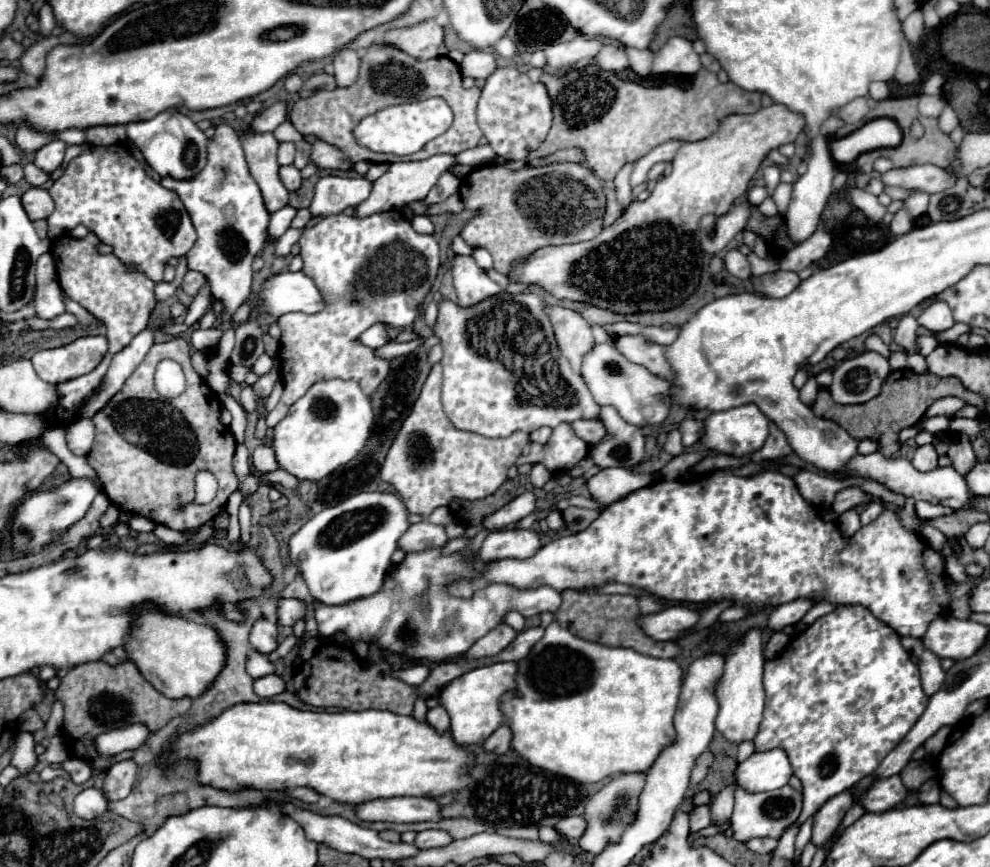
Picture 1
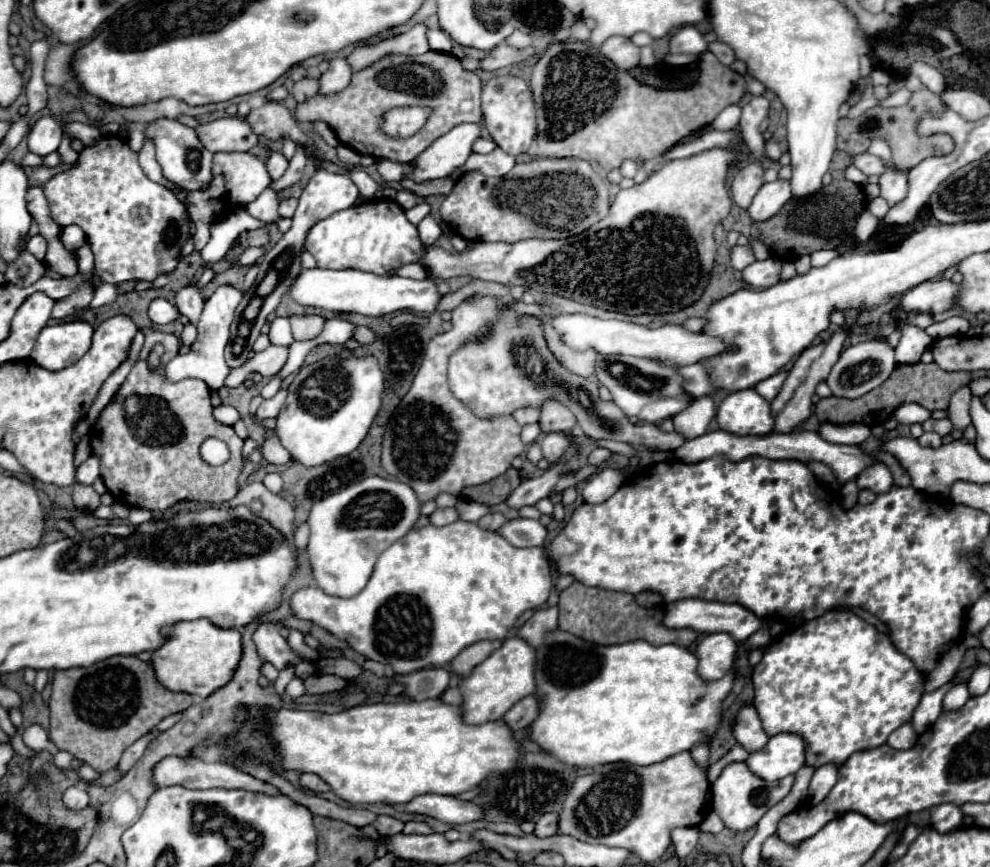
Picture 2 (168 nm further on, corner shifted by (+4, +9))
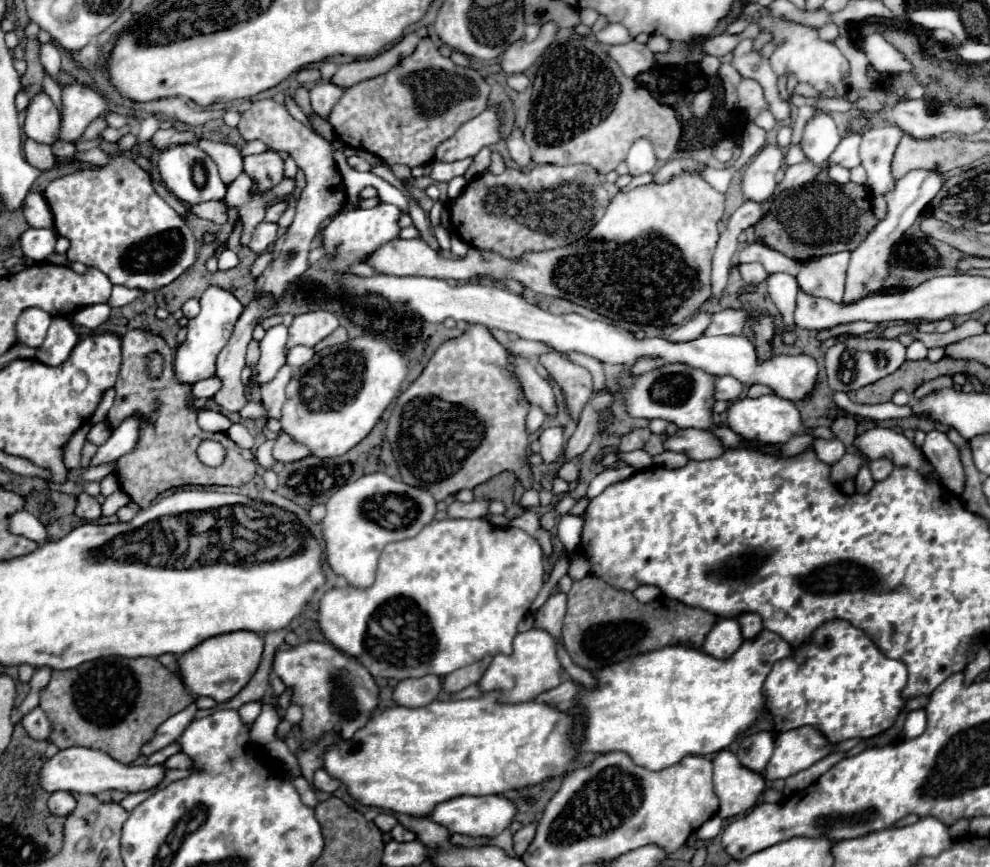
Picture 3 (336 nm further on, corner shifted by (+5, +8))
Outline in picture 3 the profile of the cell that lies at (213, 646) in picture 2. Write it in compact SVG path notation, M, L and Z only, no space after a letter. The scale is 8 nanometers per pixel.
M230 632L212 636L196 648L180 654L180 678L194 696L210 696L216 702L226 702L242 690L242 686L256 672L262 656L262 636L256 632Z

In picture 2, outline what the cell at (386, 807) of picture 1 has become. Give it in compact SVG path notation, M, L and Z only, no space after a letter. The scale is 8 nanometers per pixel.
M419 795L405 805L405 811L429 815L449 825L463 825L485 817L485 811L477 803L445 795Z

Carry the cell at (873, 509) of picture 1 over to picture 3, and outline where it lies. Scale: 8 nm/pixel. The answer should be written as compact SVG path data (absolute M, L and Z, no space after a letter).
M862 466L856 476L856 492L868 494L868 490L872 490L872 486L874 486L874 480L870 476L870 470L868 470L868 466Z

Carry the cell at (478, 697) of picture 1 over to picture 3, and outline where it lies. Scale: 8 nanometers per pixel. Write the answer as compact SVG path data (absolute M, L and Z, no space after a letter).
M532 628L528 632L516 634L514 652L510 656L506 654L494 656L482 680L478 682L478 688L482 694L500 690L500 702L512 702L512 704L528 702L534 700L538 694L556 688L562 682L562 672L564 670L556 658L556 640L548 632Z

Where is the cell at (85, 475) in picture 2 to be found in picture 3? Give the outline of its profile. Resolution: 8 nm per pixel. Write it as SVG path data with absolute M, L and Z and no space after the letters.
M128 418L112 432L112 436L102 446L98 446L98 452L90 460L90 466L116 462L120 456L128 454L136 446L136 442L138 442L138 420Z

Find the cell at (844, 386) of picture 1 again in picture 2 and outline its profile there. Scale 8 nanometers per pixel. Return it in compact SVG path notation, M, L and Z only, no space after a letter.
M883 339L863 341L863 343L851 345L841 351L839 361L833 365L833 369L827 377L827 385L831 387L835 397L857 399L857 397L869 393L871 389L879 387L885 379L889 379L889 375L893 373L895 367L897 367L897 361L895 361L895 353L893 353L891 345L887 345Z

